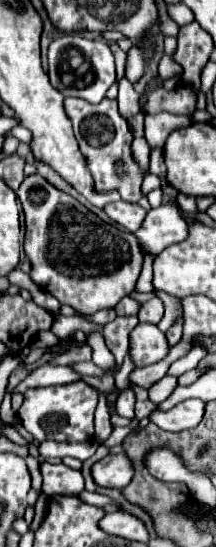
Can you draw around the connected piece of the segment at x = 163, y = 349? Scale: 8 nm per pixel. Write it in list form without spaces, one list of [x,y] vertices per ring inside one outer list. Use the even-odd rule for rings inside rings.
[[[139,323],[129,335],[129,357],[135,367],[151,365],[161,361],[169,353],[169,345],[165,333],[157,329],[157,325]]]

